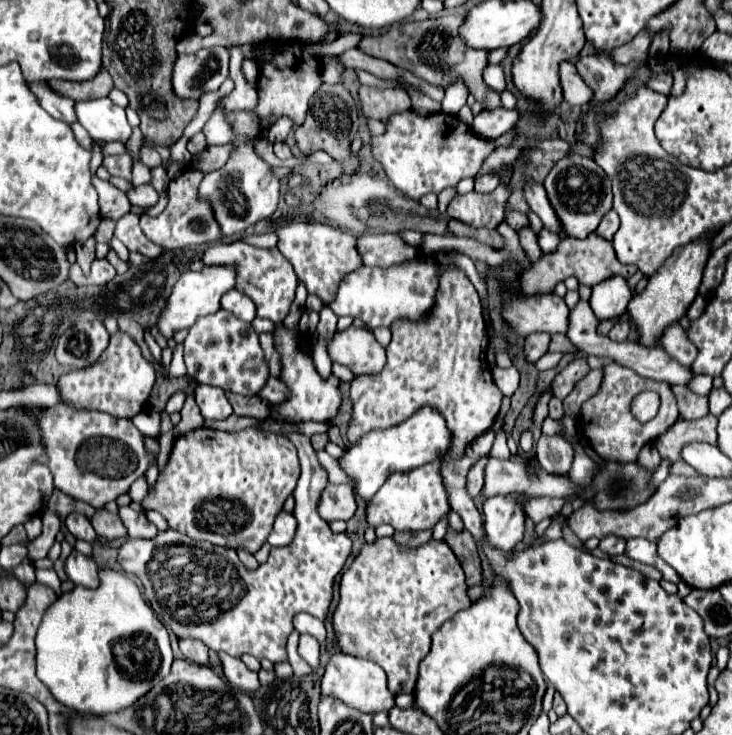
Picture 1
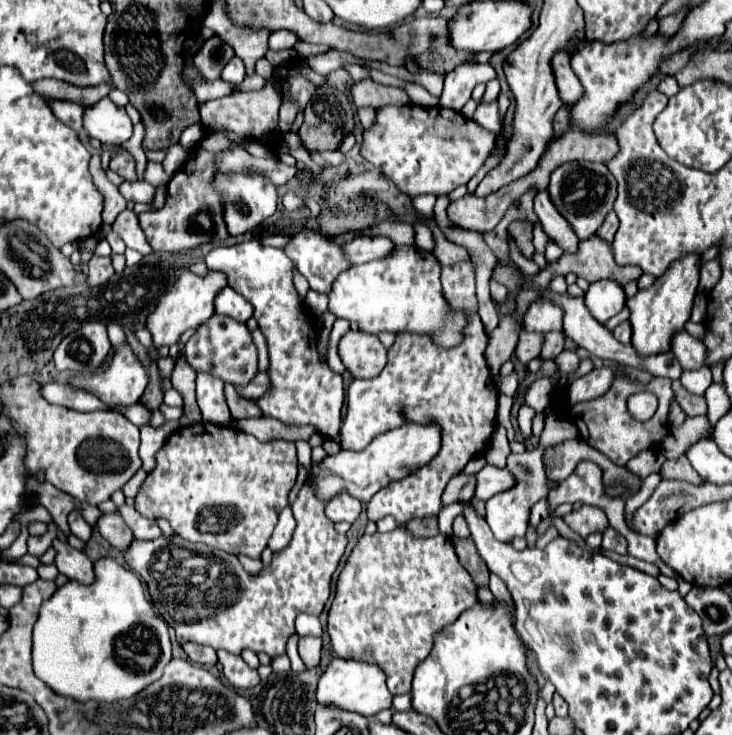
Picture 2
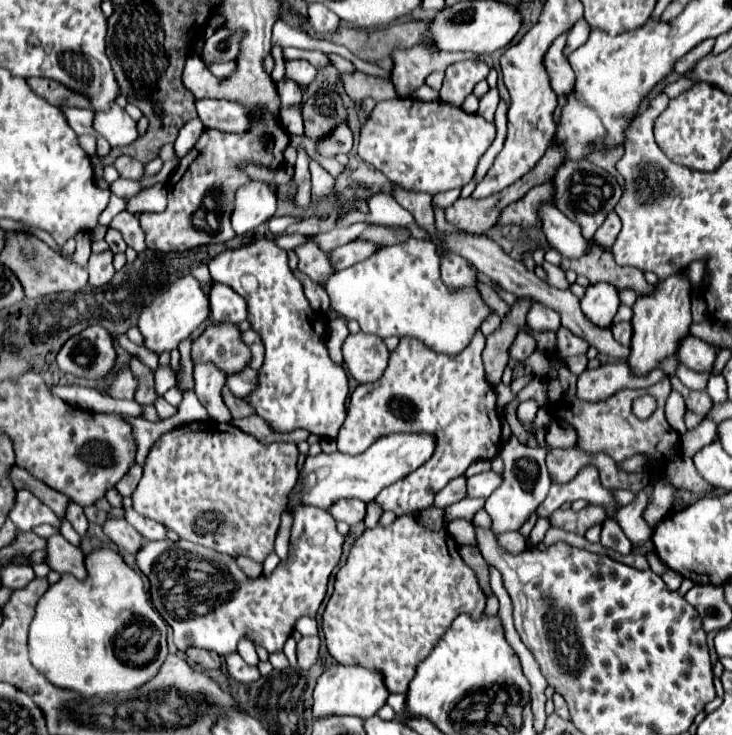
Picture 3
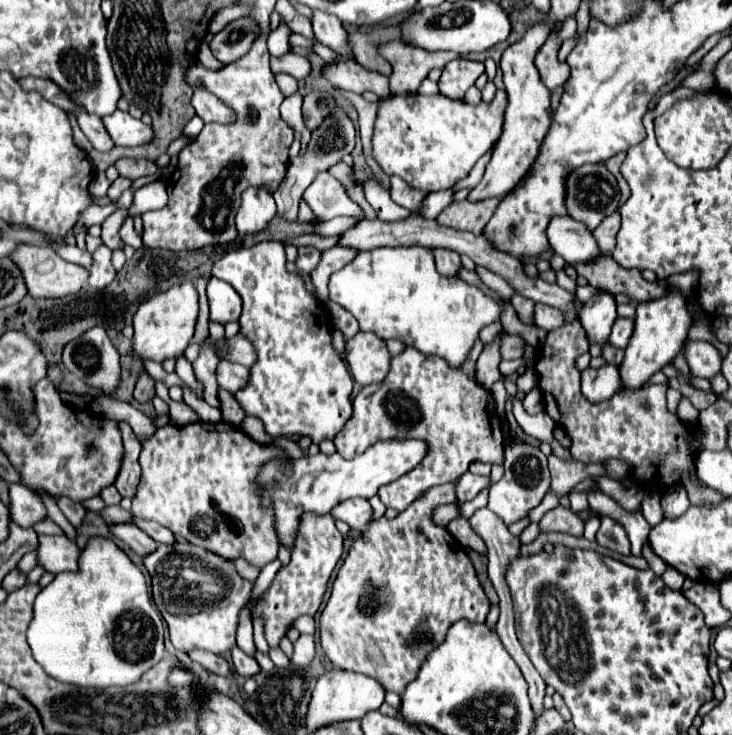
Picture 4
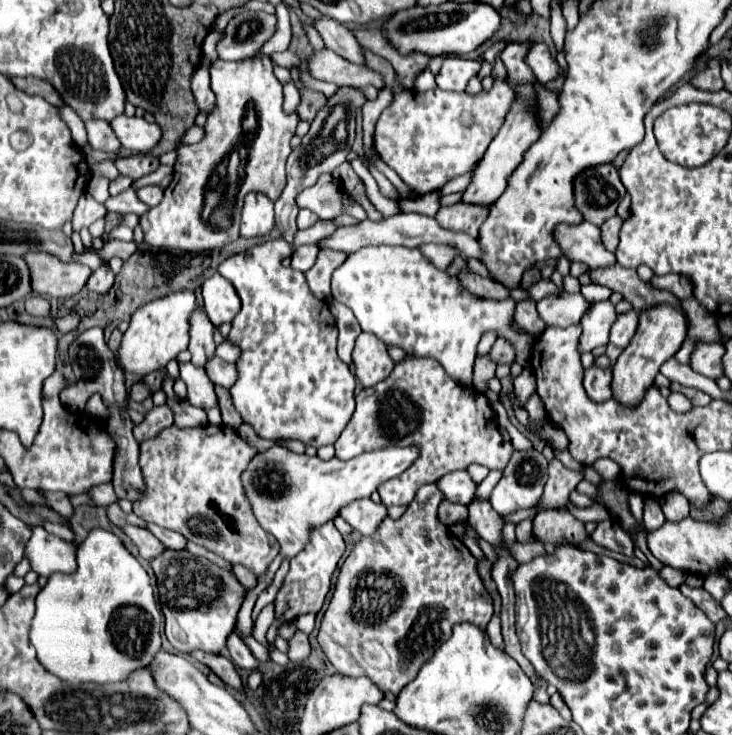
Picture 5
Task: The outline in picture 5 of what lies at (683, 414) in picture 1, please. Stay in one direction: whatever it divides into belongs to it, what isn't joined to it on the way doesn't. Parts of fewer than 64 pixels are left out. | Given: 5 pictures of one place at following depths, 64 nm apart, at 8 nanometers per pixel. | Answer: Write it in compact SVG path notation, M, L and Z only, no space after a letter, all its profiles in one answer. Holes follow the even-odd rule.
M672 382L672 384L670 384L670 390L682 392L682 394L692 402L692 406L706 406L706 404L710 404L710 400L712 400L706 392L702 392L702 390L698 390L698 388L682 386L682 384L678 384L678 382Z

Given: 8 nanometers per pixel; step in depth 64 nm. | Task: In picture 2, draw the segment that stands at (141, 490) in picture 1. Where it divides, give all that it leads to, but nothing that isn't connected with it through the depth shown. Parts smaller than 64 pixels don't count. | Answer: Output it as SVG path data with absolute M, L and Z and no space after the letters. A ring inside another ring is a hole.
M138 470L138 472L136 472L136 474L134 474L134 476L132 476L124 486L122 486L122 492L124 492L124 496L126 496L126 498L134 498L134 496L136 496L138 486L142 484L144 476L146 476L146 474L144 474L142 470Z

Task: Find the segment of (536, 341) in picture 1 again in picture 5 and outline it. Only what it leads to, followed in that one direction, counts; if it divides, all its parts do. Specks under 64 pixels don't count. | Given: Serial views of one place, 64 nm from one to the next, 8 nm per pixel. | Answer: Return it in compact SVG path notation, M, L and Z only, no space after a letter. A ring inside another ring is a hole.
M498 338L488 356L496 364L512 364L514 362L514 348L508 344L508 340Z

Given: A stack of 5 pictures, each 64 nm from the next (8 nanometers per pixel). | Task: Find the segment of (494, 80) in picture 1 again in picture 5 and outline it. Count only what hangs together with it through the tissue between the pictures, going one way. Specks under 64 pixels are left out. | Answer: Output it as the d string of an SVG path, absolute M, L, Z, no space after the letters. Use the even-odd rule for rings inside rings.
M446 58L440 72L436 74L436 84L442 90L464 92L468 80L478 74L480 62L464 60L464 58Z

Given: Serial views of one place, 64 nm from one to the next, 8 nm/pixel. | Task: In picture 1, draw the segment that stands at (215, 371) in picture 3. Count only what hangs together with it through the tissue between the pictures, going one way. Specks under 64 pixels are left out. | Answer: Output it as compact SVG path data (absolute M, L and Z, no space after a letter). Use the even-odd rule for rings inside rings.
M198 384L196 386L196 404L204 416L204 420L226 420L232 414L232 406L226 398L224 388Z

